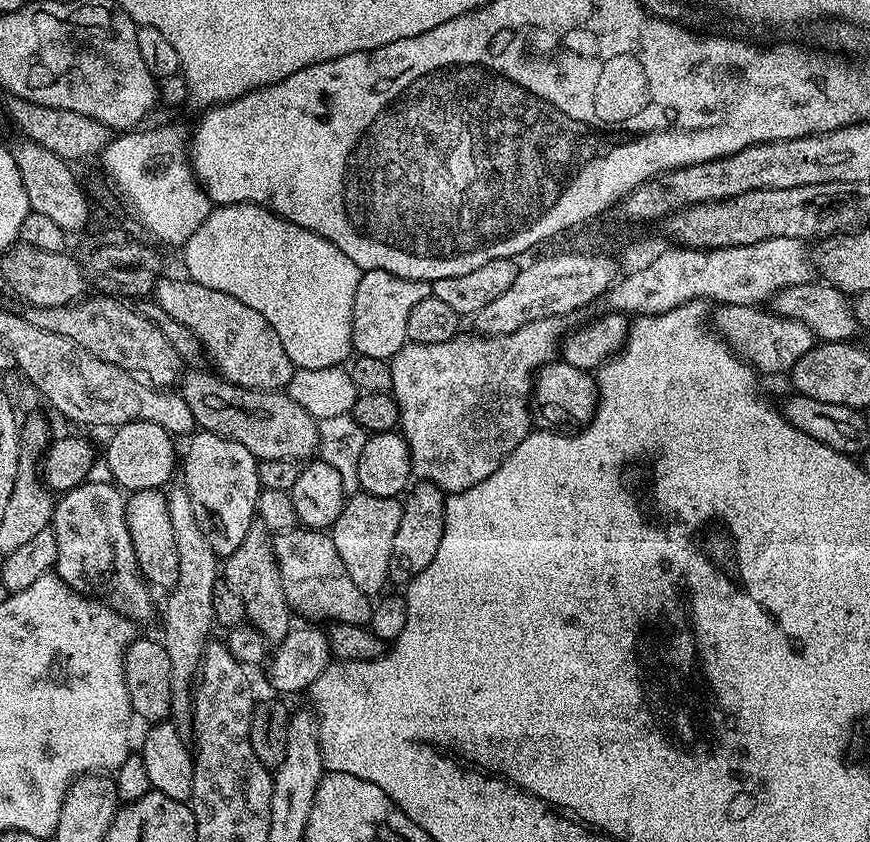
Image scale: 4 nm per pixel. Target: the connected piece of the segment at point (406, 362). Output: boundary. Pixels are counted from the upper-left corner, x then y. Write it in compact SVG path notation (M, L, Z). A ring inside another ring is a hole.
M556 316L542 318L541 321L530 322L522 326L521 329L514 330L508 336L488 336L483 334L473 334L474 336L457 335L454 340L446 342L434 342L433 344L407 343L398 350L398 354L393 356L390 363L392 366L392 391L391 395L396 397L396 403L400 406L399 431L402 433L404 441L408 443L410 458L412 459L412 475L417 481L425 484L436 484L441 492L451 494L453 492L465 492L470 486L482 482L482 478L490 478L498 466L528 437L529 432L534 428L534 416L530 411L530 397L534 391L534 377L539 373L541 367L552 363L557 359L558 349L562 344L562 337L565 335L565 317Z

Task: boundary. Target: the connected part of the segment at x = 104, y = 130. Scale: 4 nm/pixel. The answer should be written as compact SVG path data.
M8 96L4 108L10 119L20 130L19 135L26 140L38 142L38 146L46 146L46 150L54 150L64 160L77 162L87 156L99 157L105 146L113 138L113 129L107 128L102 122L90 118L86 114L78 114L74 110L62 110L54 106L42 106L17 96Z

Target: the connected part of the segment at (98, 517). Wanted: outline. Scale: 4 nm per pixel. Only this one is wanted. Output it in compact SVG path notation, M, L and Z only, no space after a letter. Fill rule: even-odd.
M85 482L63 493L55 501L50 525L58 542L54 572L73 590L88 590L84 588L92 588L104 579L100 588L108 595L107 603L120 615L133 622L141 622L152 616L154 592L140 572L134 542L130 542L125 503L125 493L112 482Z

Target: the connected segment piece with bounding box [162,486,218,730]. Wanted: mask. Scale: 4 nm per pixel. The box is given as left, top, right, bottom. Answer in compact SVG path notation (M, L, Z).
M182 486L169 487L166 495L170 506L170 523L174 526L174 542L178 545L178 582L167 593L168 605L164 608L164 636L162 643L166 654L170 654L170 694L172 695L172 715L176 727L188 730L192 727L192 690L197 672L200 670L200 659L204 653L205 644L209 643L208 631L214 628L214 586L218 583L218 557L210 550L210 542L206 542L198 521L194 518L194 510L190 510L188 492Z

